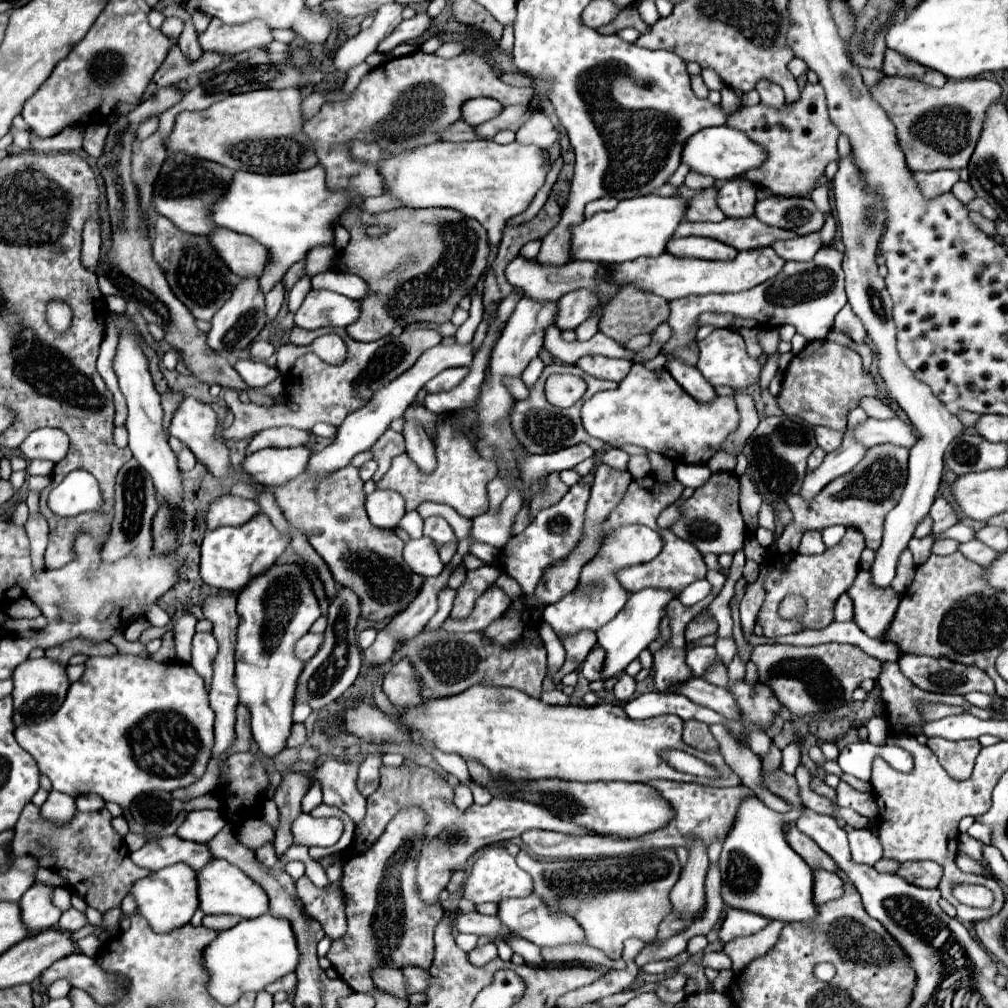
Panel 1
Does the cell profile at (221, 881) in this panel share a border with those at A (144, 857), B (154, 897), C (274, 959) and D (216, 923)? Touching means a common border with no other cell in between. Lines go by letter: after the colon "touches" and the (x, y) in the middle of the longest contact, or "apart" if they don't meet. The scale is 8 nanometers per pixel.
A: touches (204, 864)
B: touches (196, 890)
C: touches (255, 917)
D: touches (224, 914)

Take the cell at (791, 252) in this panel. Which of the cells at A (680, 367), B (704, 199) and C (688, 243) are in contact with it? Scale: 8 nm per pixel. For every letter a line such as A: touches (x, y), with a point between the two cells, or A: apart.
A: apart
B: apart
C: apart

